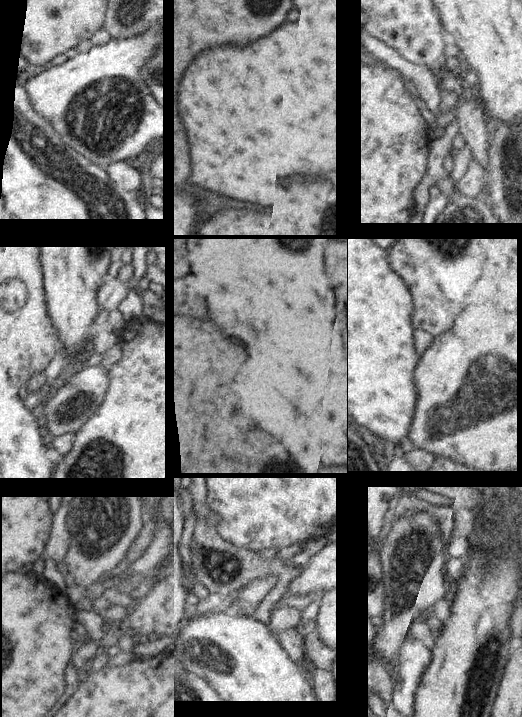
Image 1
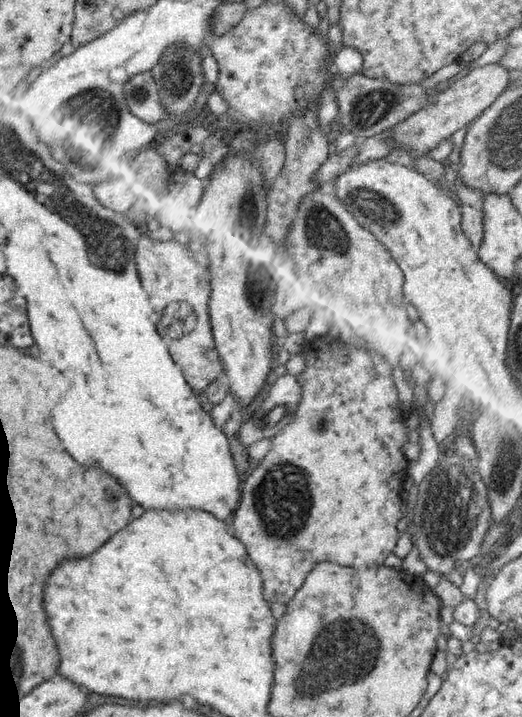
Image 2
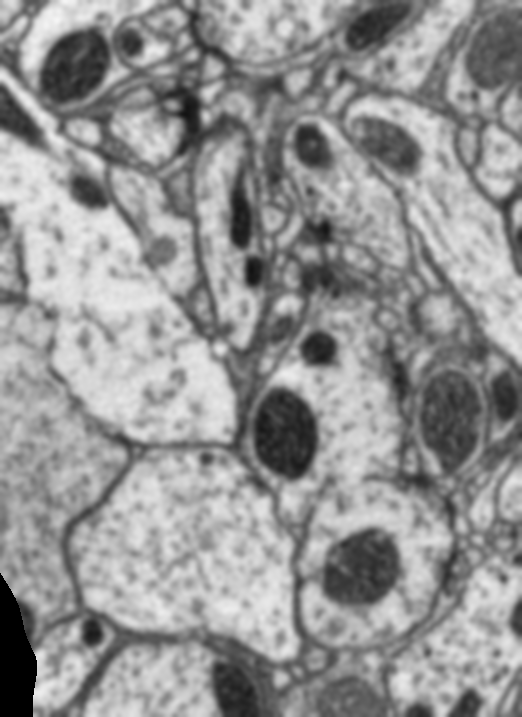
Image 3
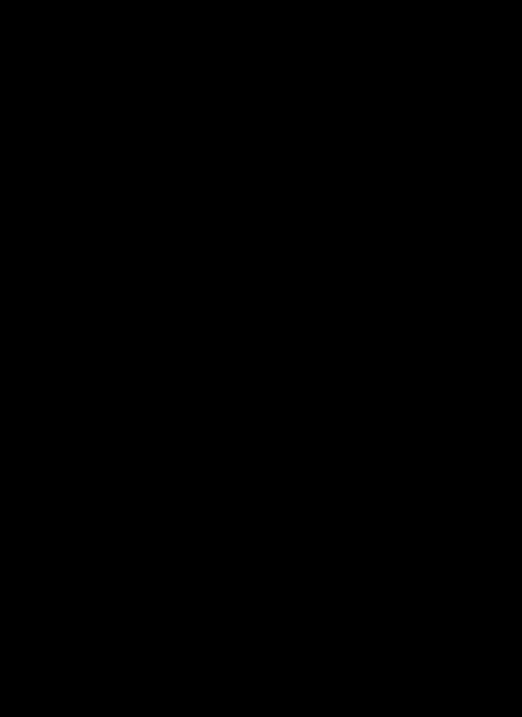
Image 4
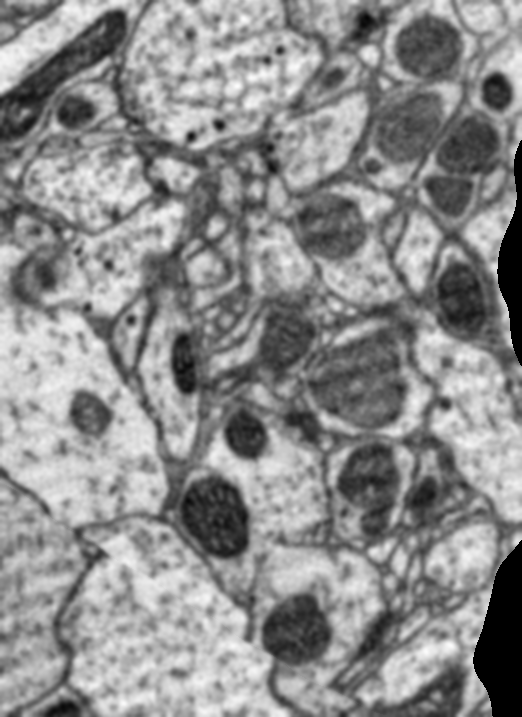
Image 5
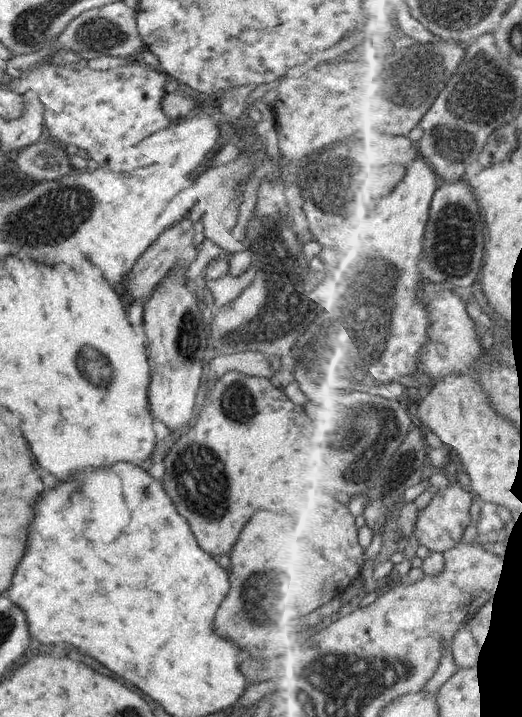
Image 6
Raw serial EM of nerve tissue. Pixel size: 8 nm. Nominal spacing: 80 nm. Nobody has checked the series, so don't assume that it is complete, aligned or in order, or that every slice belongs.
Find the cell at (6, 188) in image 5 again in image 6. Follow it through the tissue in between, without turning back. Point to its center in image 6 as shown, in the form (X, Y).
(5, 103)

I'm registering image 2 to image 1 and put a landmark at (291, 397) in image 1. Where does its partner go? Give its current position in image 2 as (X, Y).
(119, 410)

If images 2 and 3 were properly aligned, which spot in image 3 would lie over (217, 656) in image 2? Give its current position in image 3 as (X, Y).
(230, 584)

